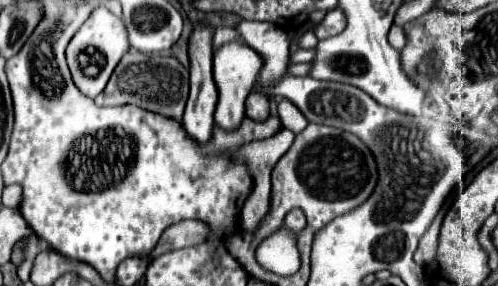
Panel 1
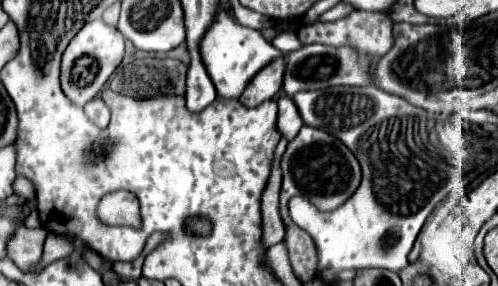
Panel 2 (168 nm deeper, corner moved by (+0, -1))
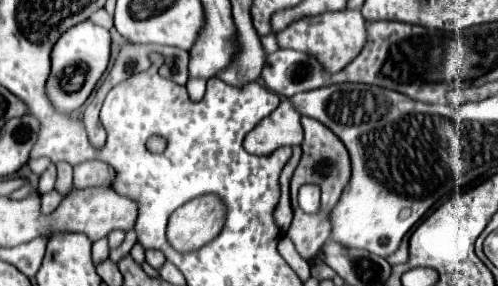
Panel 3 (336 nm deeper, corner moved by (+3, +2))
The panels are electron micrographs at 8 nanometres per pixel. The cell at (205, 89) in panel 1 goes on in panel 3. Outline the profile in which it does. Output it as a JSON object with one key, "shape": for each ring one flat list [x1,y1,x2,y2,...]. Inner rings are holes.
{"shape":[[192,77,192,79,188,79,186,89,188,89,188,95,192,101,200,101,204,97,204,91,206,91,206,79]]}

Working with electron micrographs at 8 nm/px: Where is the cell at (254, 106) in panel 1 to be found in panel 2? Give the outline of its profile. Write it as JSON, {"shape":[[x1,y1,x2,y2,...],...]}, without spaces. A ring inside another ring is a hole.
{"shape":[[275,58,261,72,257,72,257,76,253,76,251,84,247,84,247,88,243,90,243,94,239,98,241,104,253,108,265,100,271,100,277,94,277,90,281,88,283,74,285,74,285,60]]}

